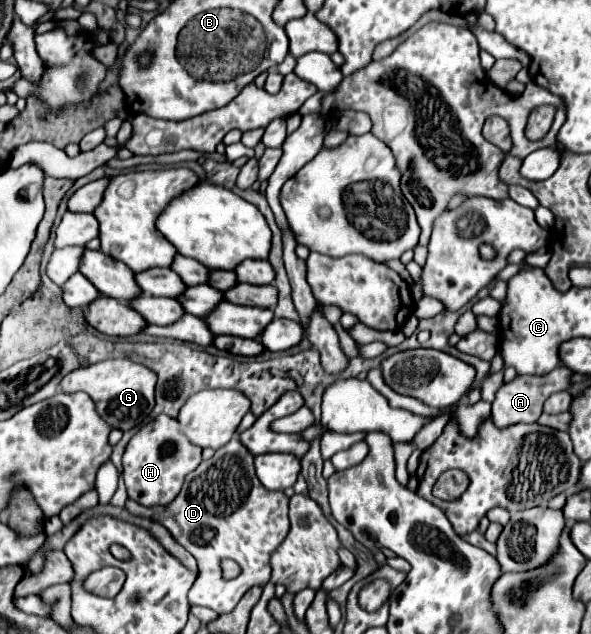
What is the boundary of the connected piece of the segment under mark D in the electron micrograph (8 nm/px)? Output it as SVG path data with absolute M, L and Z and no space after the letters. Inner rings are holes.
M238 437L220 447L212 459L202 461L194 473L186 475L180 495L162 509L148 509L136 501L128 501L126 509L132 515L156 519L172 537L194 555L198 561L198 577L190 589L190 607L208 607L216 613L230 613L242 595L254 587L264 587L270 581L270 555L288 533L288 497L282 491L268 491L254 473L254 455ZM222 559L232 559L240 565L240 575L224 579Z

